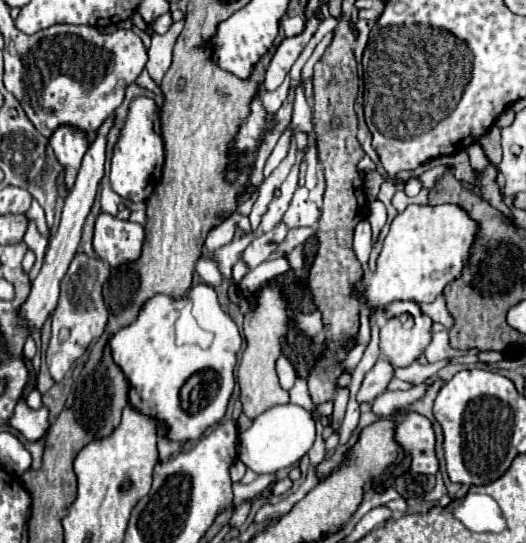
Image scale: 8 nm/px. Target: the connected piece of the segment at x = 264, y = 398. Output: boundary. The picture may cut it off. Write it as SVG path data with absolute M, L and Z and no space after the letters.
M269 280L259 296L255 310L251 310L245 316L243 322L243 334L247 340L247 346L241 356L239 364L239 386L241 386L241 402L243 402L243 412L253 420L261 412L269 410L271 406L277 404L287 404L289 394L279 386L277 372L275 372L275 362L283 354L283 338L287 338L287 296L283 292L283 286L277 280Z

